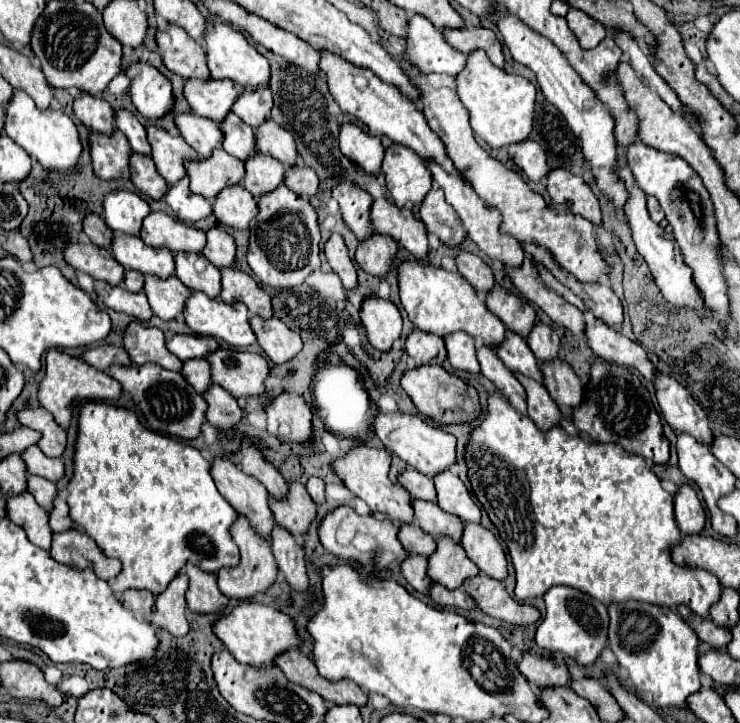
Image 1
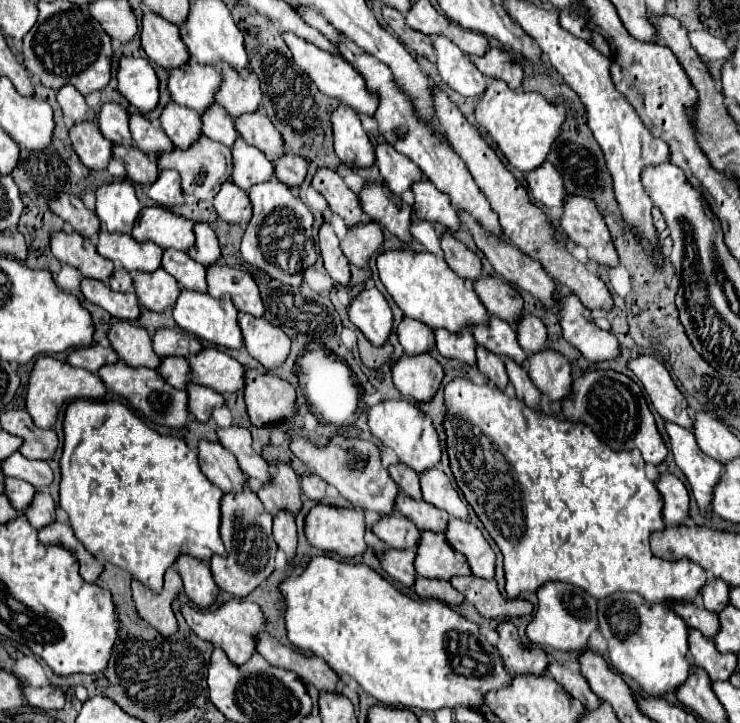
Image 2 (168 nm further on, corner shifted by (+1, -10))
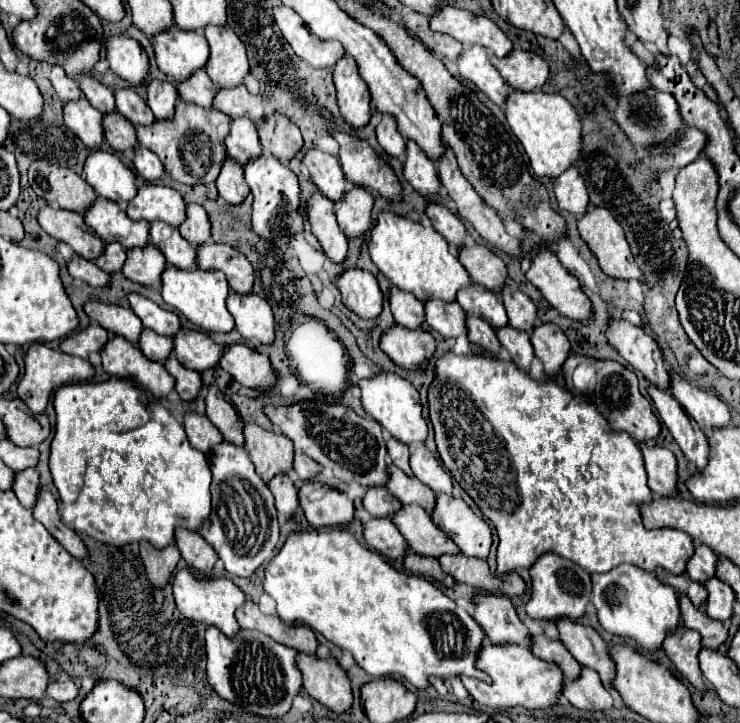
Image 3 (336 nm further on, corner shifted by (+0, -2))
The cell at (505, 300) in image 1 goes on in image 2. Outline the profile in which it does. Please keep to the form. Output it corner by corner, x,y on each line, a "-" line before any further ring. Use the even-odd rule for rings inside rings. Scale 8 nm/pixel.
479,277
473,281
473,289
489,315
501,317
505,321
517,321
521,317
523,309
523,299
517,293
517,289
499,277

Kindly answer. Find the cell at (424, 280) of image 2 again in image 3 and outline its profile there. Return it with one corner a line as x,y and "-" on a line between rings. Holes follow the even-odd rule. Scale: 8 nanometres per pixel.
380,213
376,225
372,227
372,237
368,243
370,257
388,277
394,287
412,293
418,301
426,303
430,299
440,299
446,303
456,301
456,293
462,287
470,287
470,277
456,255
450,253
446,239
432,227
424,227
416,221
396,217
394,213

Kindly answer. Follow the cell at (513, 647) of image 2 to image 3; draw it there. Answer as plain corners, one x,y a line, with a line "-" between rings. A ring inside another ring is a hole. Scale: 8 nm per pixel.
476,595
474,617
492,645
530,645
530,631
518,619
512,601
504,595

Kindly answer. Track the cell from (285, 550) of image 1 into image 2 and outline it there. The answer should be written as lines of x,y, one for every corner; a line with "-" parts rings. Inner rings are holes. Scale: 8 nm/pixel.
279,511
279,515
273,517
273,537
287,553
287,559
293,559
295,547
297,547
297,527
295,527
295,515
289,511

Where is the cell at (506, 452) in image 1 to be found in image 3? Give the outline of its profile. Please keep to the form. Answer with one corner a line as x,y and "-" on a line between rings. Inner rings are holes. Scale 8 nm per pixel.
446,353
444,357
436,359
436,379
430,385
428,391
428,401
430,401
430,419
434,425
434,435
436,435
436,445
438,453
442,457
442,463
446,469
454,475
458,485
474,499
474,503
480,507
482,515
494,523
500,545
498,545
498,569
496,575
508,575
516,569
530,569
538,557
544,553
554,553
560,555
580,567
584,567
588,573
608,573
614,567
628,563
634,567
640,567
648,573
654,573
658,567
682,575
686,571
688,559
694,555
694,541
676,529
652,529
648,531
642,525
642,515
640,507
644,503
652,501
652,491
646,483
646,469
644,469
644,457
640,451
640,445
628,435
628,433
618,433
612,431
606,423
606,419
592,407
592,403
584,397
574,397
568,389
560,387
556,381
534,381
516,365
508,359
494,359
494,357
482,357
482,355
472,355
472,357
460,357
456,353

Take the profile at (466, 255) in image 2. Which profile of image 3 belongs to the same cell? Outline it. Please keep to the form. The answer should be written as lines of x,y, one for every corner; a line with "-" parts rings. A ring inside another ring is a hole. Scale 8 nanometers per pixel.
430,203
426,207
426,215
428,219
432,221
434,229
448,241
448,245
454,245
456,249
464,245
464,239
466,239
466,227
464,223
454,215
450,213
446,207
442,205
436,205
436,203

